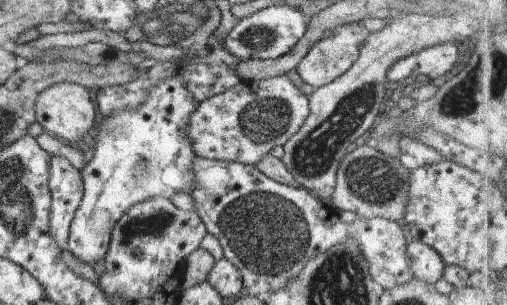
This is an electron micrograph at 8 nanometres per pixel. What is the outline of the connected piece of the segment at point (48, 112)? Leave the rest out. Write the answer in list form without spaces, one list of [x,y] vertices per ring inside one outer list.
[[[66,82],[52,84],[38,94],[34,104],[36,121],[41,124],[43,130],[82,146],[84,136],[88,136],[89,129],[95,124],[97,112],[94,101],[91,89],[83,85]]]

